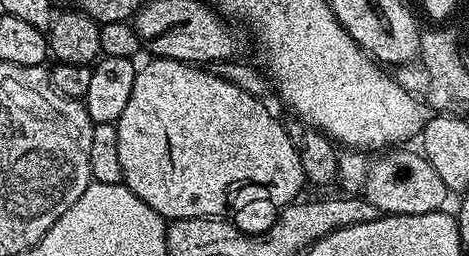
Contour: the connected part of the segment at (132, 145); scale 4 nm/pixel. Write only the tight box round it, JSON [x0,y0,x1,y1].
[115,57,307,221]

